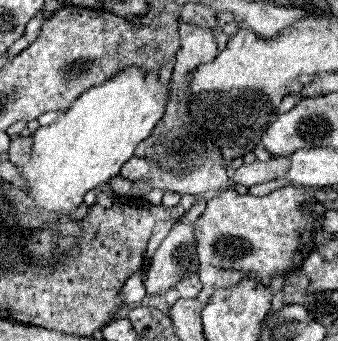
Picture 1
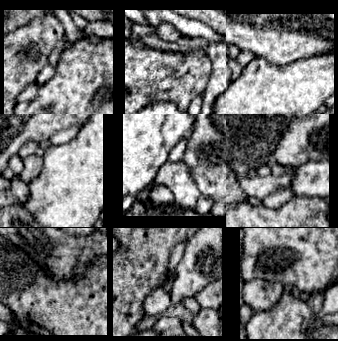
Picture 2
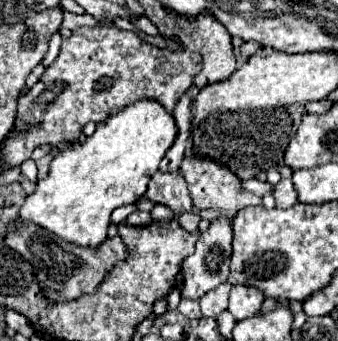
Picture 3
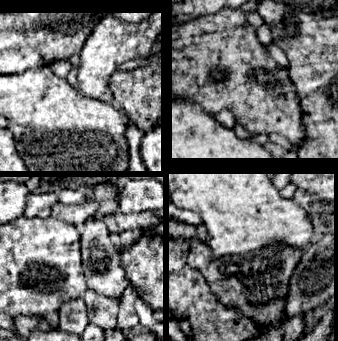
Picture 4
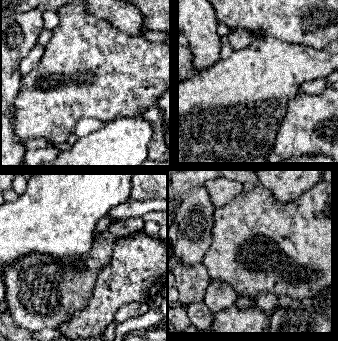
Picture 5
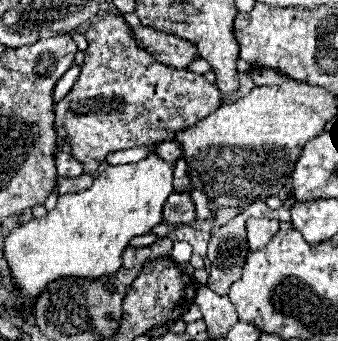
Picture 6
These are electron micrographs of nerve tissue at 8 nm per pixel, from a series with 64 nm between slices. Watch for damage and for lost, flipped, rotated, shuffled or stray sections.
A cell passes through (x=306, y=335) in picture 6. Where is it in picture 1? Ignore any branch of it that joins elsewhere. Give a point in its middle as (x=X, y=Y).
(x=271, y=234)

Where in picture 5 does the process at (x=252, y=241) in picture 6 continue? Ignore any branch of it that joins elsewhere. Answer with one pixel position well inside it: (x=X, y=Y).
(x=223, y=191)

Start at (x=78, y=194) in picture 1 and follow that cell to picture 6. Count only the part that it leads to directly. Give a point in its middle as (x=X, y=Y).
(x=85, y=237)

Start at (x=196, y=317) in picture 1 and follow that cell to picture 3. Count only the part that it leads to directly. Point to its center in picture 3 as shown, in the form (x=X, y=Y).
(x=206, y=329)

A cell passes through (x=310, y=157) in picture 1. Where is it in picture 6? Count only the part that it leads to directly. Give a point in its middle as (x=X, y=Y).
(x=317, y=221)

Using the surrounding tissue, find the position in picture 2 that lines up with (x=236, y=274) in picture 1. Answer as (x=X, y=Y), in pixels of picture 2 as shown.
(x=279, y=284)

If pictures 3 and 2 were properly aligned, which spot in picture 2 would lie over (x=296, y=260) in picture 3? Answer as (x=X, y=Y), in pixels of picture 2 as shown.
(x=311, y=257)

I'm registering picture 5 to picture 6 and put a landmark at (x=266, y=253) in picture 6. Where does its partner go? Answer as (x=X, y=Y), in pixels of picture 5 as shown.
(x=234, y=215)

